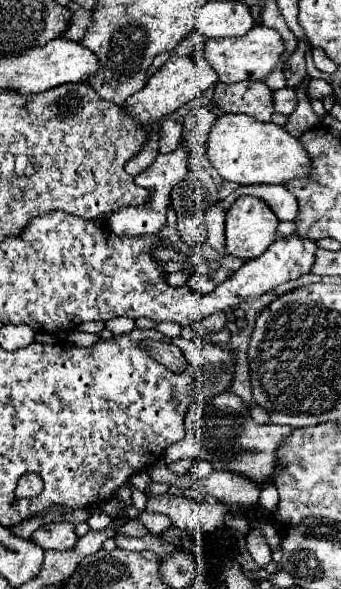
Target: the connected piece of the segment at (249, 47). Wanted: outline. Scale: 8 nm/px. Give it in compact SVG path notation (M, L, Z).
M262 24L254 26L246 36L240 36L240 38L234 36L226 40L206 40L196 50L198 56L204 54L204 60L218 72L220 82L224 84L234 84L234 82L244 82L244 80L252 80L252 82L266 80L266 76L276 66L280 66L284 52L286 52L286 42L282 40L282 36L276 30L266 28Z

